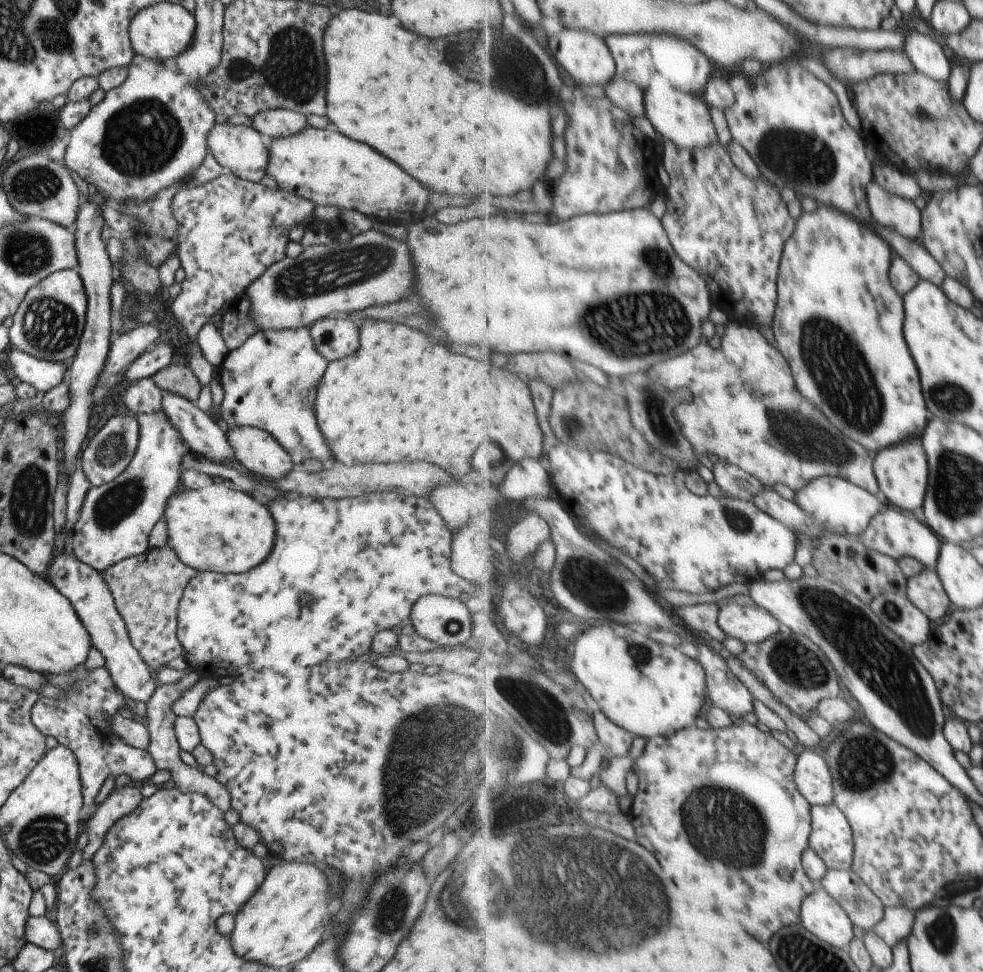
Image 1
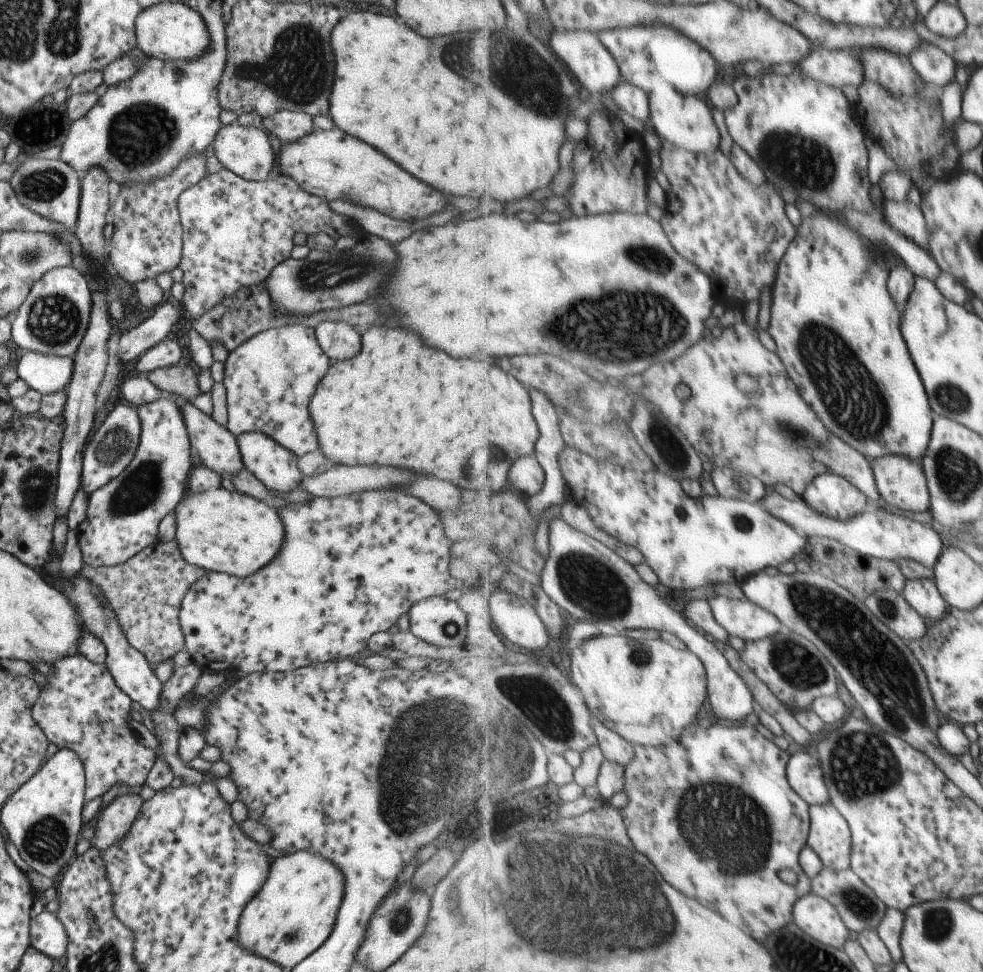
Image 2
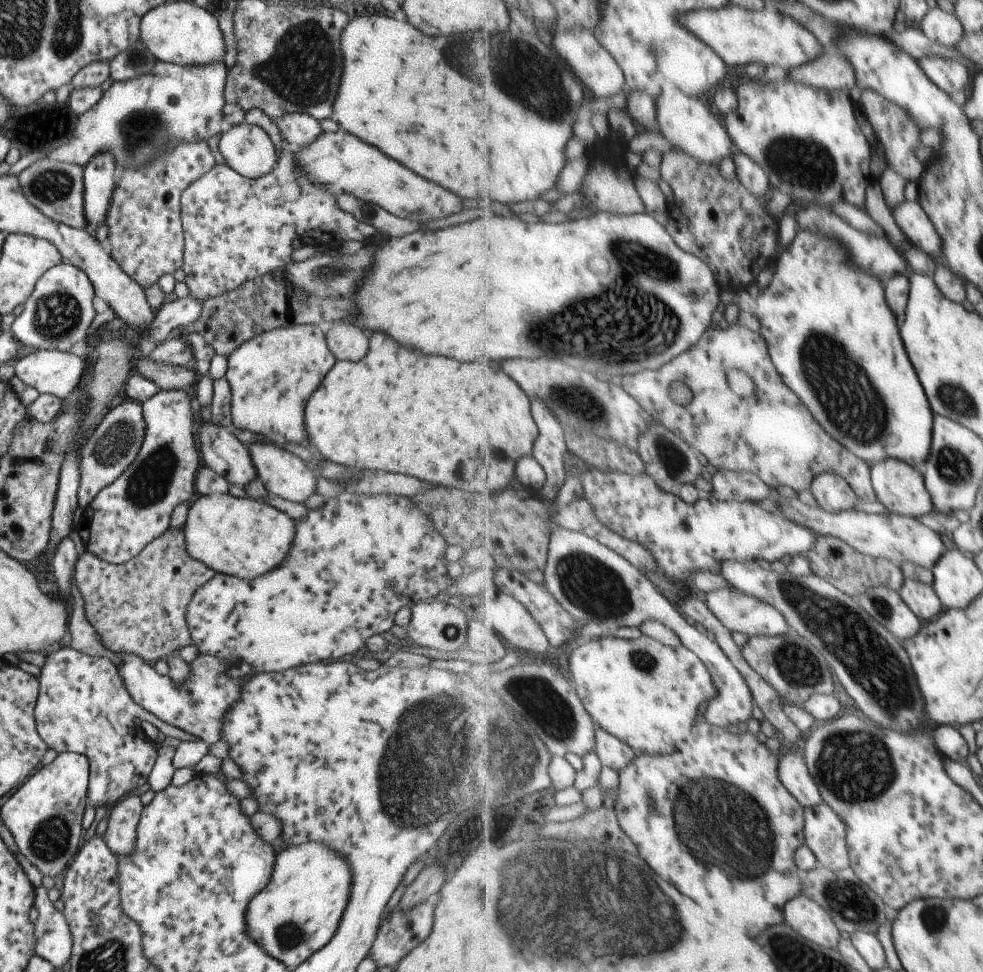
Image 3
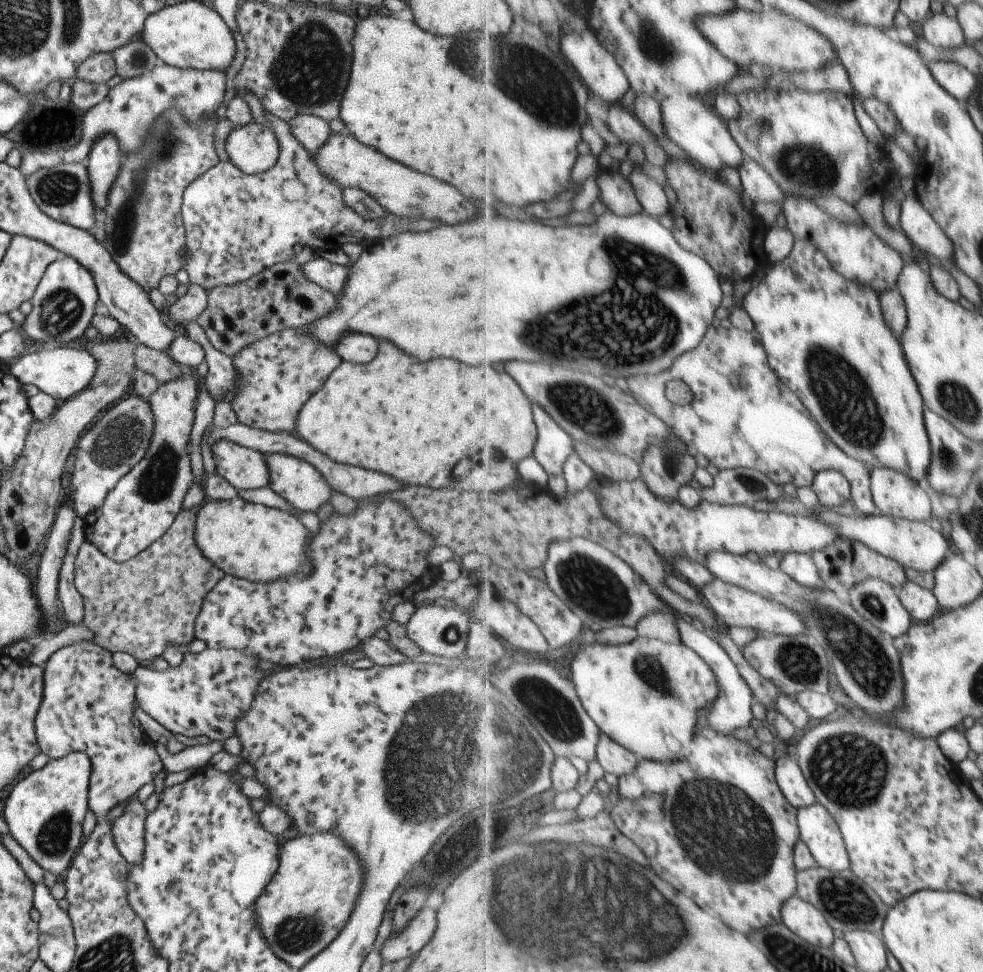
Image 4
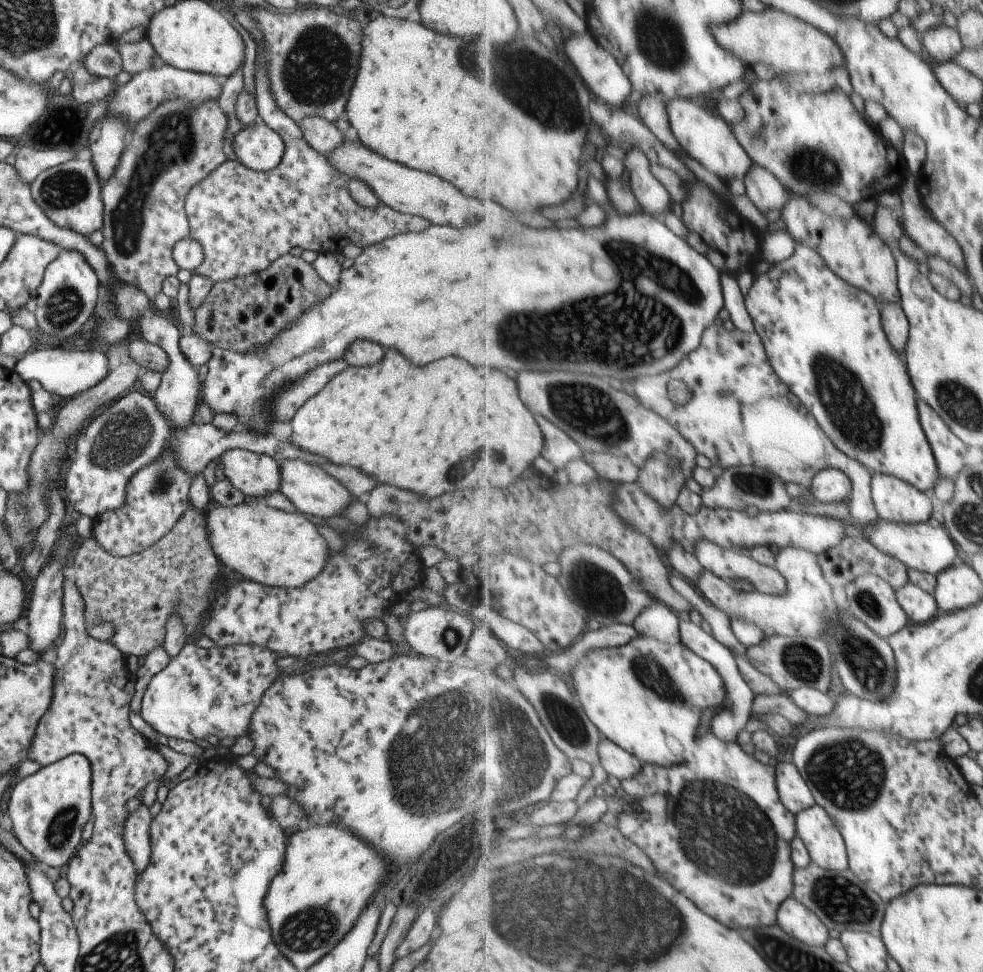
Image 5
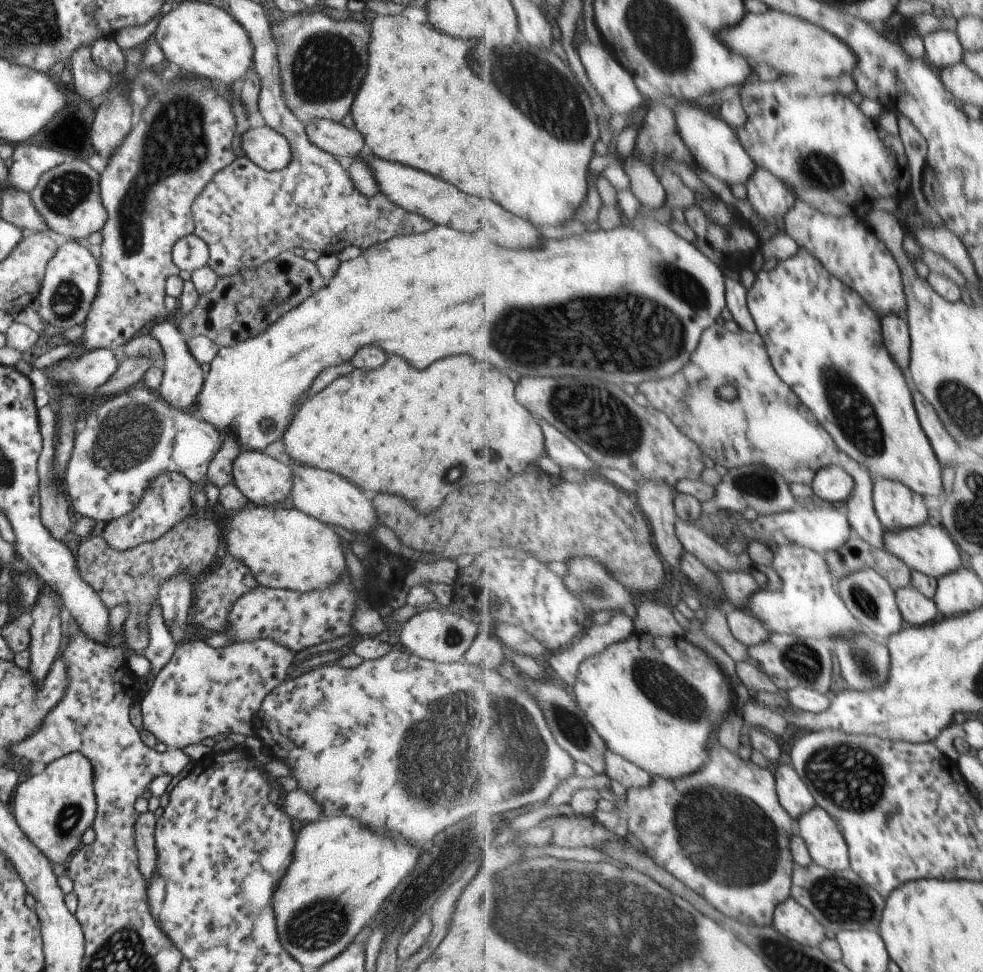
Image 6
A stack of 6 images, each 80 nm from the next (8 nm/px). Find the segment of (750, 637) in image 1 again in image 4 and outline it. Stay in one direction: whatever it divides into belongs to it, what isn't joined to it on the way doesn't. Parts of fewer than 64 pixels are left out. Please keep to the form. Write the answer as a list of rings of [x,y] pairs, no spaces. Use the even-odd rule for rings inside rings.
[[[719,577],[710,581],[700,590],[707,604],[716,611],[722,620],[730,627],[749,627],[756,630],[760,635],[801,635],[805,634],[806,628],[802,620],[789,610],[784,604],[770,601],[757,593],[742,589],[737,585],[726,583]]]

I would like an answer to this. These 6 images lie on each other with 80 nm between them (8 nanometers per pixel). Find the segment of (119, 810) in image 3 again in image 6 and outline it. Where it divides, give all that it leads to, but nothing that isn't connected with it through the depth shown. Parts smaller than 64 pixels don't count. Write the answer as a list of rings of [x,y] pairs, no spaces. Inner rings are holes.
[[[151,811],[137,814],[133,824],[134,849],[137,857],[137,868],[145,881],[154,875],[156,868],[156,850],[154,847],[153,831],[156,817]]]

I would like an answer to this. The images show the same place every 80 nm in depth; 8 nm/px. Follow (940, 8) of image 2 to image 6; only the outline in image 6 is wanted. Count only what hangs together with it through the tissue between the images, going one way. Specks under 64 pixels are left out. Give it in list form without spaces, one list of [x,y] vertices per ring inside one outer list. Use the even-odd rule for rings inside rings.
[[[938,30],[924,35],[927,62],[939,72],[964,60],[965,51],[961,39],[949,30]]]

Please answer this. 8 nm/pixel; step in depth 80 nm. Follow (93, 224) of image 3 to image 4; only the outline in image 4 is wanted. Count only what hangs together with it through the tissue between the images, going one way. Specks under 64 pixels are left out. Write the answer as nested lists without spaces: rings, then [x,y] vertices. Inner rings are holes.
[[[112,135],[99,137],[88,150],[87,176],[94,210],[103,210],[107,193],[117,176],[122,152]]]

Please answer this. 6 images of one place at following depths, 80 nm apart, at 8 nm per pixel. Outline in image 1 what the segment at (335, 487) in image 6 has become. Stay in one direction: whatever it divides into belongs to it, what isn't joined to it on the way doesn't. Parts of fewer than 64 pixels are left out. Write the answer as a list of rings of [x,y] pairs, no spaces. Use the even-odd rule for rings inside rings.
[[[250,426],[225,430],[232,456],[241,468],[272,481],[293,468],[289,454],[268,433]]]

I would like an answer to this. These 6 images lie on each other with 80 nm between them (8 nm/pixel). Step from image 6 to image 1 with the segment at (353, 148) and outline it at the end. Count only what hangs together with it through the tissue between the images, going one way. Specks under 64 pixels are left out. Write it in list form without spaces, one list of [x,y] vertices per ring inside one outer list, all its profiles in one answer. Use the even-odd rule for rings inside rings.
[[[289,109],[259,111],[251,117],[250,127],[269,138],[286,137],[298,133],[306,124],[304,115]]]

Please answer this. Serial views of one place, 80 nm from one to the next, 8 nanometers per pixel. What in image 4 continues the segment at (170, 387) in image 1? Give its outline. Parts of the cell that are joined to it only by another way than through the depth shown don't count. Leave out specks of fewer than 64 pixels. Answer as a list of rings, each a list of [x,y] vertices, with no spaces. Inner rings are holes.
[[[141,344],[134,348],[133,360],[137,370],[155,377],[161,385],[180,377],[184,370],[163,351],[150,349]]]

